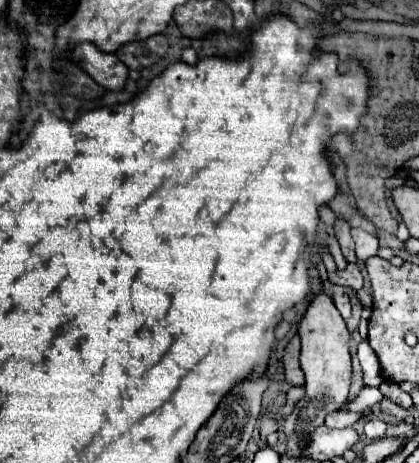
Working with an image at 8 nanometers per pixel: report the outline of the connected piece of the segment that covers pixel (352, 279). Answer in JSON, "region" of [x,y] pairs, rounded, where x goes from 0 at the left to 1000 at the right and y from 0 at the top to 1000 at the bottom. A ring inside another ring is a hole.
{"region":[[[831,577],[826,590],[788,594],[788,607],[802,611],[802,616],[831,616],[831,620],[845,620],[850,629],[864,624],[864,590],[854,585],[854,577]]]}

